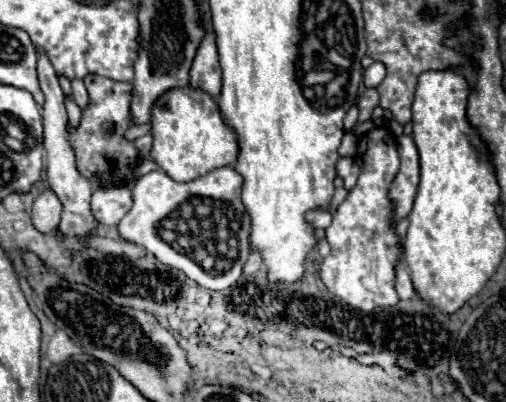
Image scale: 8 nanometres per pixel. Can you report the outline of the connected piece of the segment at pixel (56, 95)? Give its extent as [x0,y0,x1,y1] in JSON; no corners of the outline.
[38,50,98,238]

